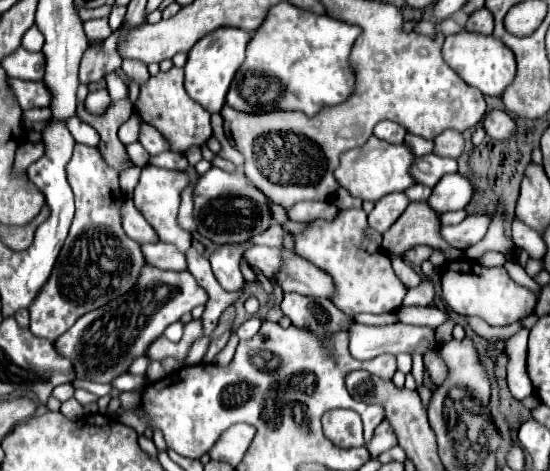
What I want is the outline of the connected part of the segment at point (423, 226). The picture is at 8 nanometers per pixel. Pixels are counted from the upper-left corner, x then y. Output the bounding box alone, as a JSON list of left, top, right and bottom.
[382,202,462,260]

